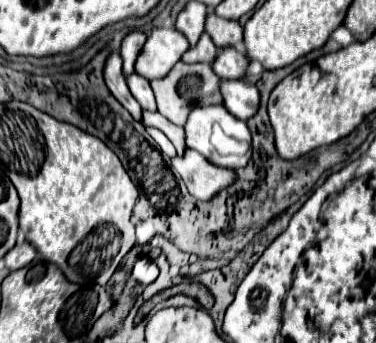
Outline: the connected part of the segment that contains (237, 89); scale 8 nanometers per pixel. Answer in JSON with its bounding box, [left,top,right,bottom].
[220,80,260,120]

